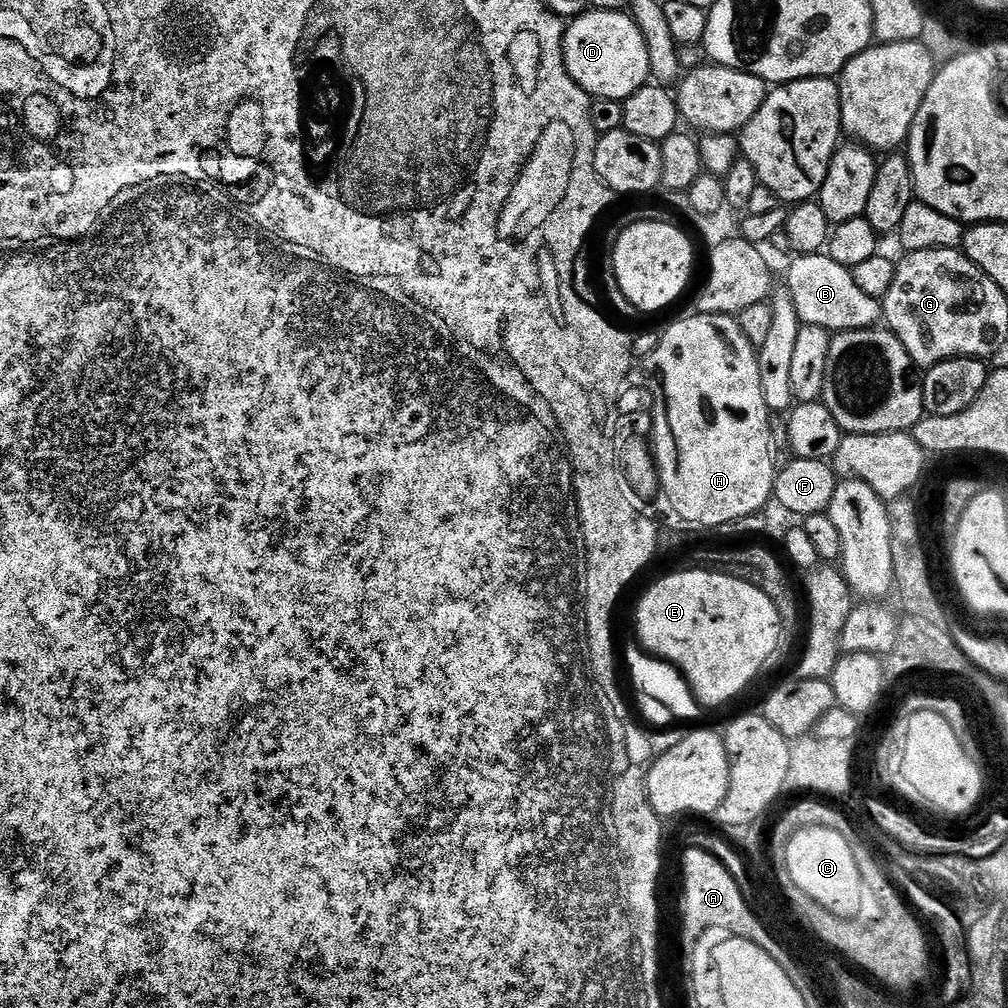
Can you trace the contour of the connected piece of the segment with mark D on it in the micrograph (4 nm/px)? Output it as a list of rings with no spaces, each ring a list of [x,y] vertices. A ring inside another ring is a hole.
[[[588,10],[575,17],[567,25],[564,33],[564,68],[574,78],[574,82],[589,97],[601,96],[604,100],[623,102],[630,94],[634,94],[645,84],[649,83],[652,75],[650,54],[643,36],[639,32],[631,15],[627,11]]]

